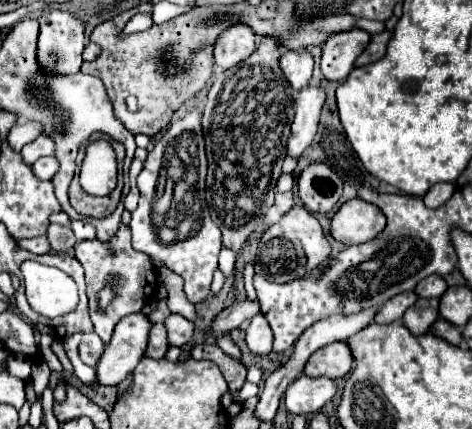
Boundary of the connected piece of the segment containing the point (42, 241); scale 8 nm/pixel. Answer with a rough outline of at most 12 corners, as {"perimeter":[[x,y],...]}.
{"perimeter":[[45,235],[37,239],[21,239],[23,249],[31,253],[51,251]]}

